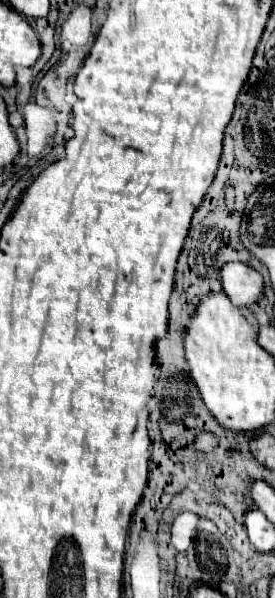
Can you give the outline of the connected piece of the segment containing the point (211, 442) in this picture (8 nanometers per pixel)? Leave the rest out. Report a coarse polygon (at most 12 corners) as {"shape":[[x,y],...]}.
{"shape":[[204,432],[198,436],[196,446],[202,452],[216,448],[216,438]]}

